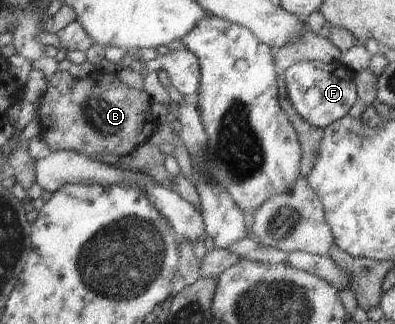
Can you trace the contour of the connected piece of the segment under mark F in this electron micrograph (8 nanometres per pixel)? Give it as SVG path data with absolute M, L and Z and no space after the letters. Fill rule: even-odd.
M339 60L329 64L307 61L298 62L285 70L283 81L286 84L289 102L297 114L310 125L323 130L331 123L348 115L357 101L356 75L357 73L345 67Z

